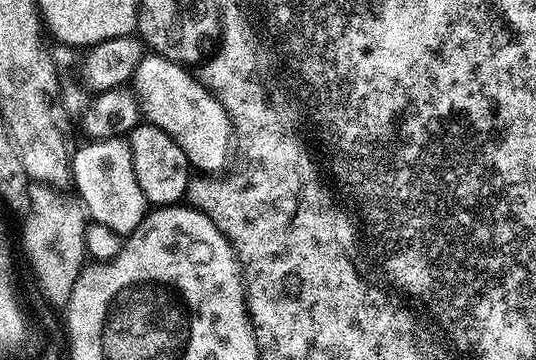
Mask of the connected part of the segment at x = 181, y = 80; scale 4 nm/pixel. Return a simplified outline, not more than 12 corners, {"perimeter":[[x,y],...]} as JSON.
{"perimeter":[[146,54],[132,91],[141,115],[218,174],[230,116],[183,65]]}

